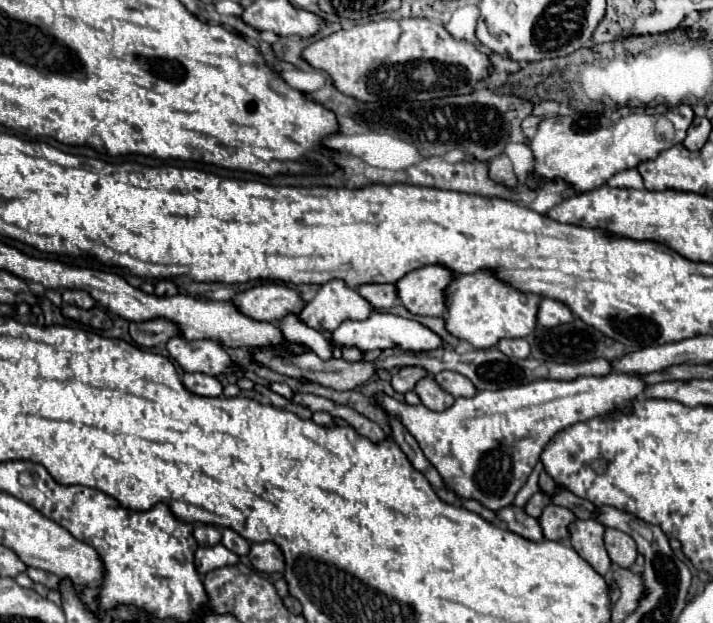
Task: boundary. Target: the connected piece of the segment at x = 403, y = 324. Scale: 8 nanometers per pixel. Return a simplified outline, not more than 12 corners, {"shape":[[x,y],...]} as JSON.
{"shape":[[373,312],[345,320],[331,346],[361,352],[443,346],[423,324]]}

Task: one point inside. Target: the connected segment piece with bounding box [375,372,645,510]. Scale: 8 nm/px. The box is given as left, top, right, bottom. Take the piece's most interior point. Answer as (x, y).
(485, 447)

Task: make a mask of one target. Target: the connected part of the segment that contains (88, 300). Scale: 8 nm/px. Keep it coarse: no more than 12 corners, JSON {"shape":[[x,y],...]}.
{"shape":[[63,290],[63,302],[85,308],[95,300],[83,290]]}

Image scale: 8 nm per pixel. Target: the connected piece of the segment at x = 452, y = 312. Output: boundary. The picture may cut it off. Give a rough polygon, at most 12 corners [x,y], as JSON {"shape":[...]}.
{"shape":[[491,272],[445,290],[445,328],[487,350],[537,326],[541,296]]}

